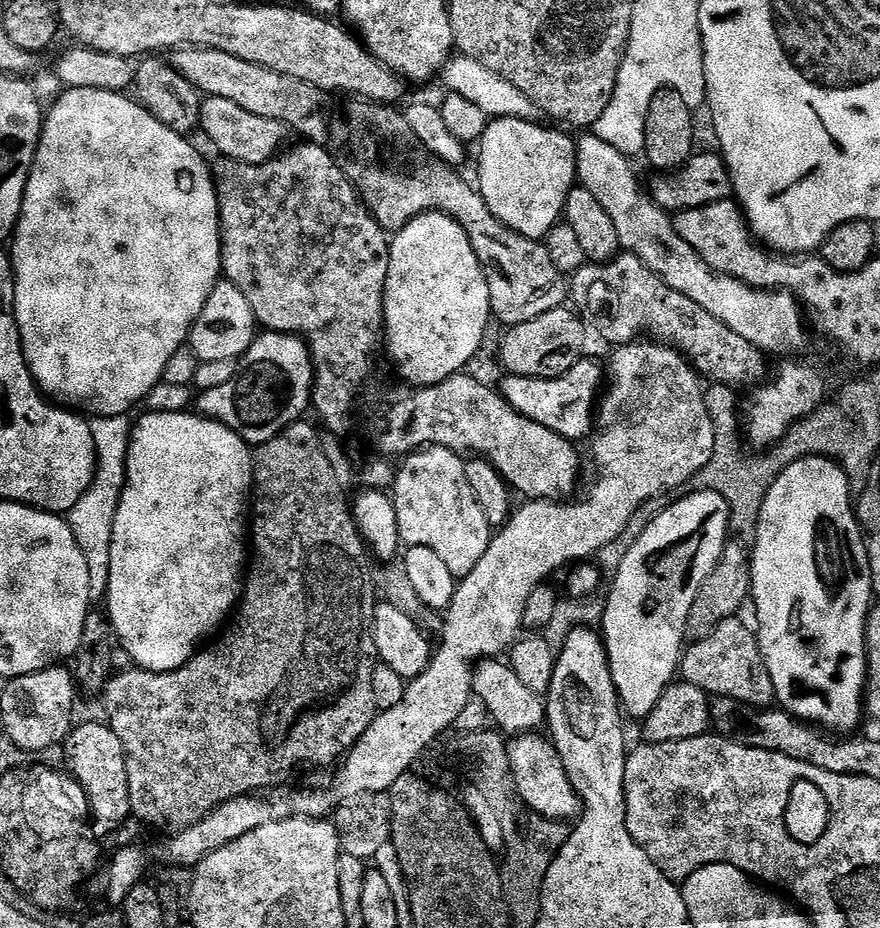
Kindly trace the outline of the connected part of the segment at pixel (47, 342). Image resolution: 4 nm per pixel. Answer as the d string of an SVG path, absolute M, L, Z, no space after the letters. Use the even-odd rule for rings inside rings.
M69 88L61 91L61 93L61 96L56 100L56 105L49 112L47 109L46 115L43 117L40 129L40 145L36 151L36 157L34 158L32 169L26 182L20 220L16 223L14 235L10 240L12 265L14 266L14 274L16 275L14 310L16 311L16 321L18 322L18 330L20 331L20 341L22 342L22 350L28 363L28 369L32 371L32 377L36 380L36 387L44 393L45 397L51 398L53 401L59 402L64 406L75 406L85 413L92 412L91 415L93 417L128 416L131 413L131 408L135 404L137 406L143 405L144 399L150 394L150 390L154 390L154 386L163 381L166 362L170 362L170 354L174 354L174 350L185 347L188 333L192 331L193 322L202 314L202 306L206 306L206 298L210 298L214 286L221 279L220 207L218 206L218 198L216 197L216 184L212 180L212 169L209 161L206 162L200 157L199 150L188 141L191 139L187 135L170 130L170 126L162 126L162 122L158 122L158 118L154 118L154 114L147 112L131 95L122 92L107 92L106 90L82 90L81 88Z

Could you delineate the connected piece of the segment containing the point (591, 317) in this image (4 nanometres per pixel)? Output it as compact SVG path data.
M621 254L614 260L586 262L579 270L571 273L570 300L585 325L591 331L593 328L606 343L612 344L611 346L631 344L645 334L651 334L657 341L675 348L705 381L712 384L724 384L737 390L752 390L769 379L769 357L765 353L746 342L742 334L734 334L730 326L718 322L714 314L706 314L706 310L702 310L698 302L690 302L686 294L678 294L678 290L674 290L665 280L658 278L658 274L654 274L654 270L646 267L636 256Z

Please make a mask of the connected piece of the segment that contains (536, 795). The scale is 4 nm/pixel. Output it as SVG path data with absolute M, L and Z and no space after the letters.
M526 732L507 741L510 774L514 778L516 792L520 801L539 816L561 822L575 821L582 811L580 795L574 790L566 774L566 766L562 766L562 758L551 739L541 736L536 732Z

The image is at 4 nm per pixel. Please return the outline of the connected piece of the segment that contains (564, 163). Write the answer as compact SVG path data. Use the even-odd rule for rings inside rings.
M492 118L478 141L478 187L486 206L507 228L531 240L543 241L548 231L561 223L566 198L578 184L576 145L564 132L543 128L536 120Z

